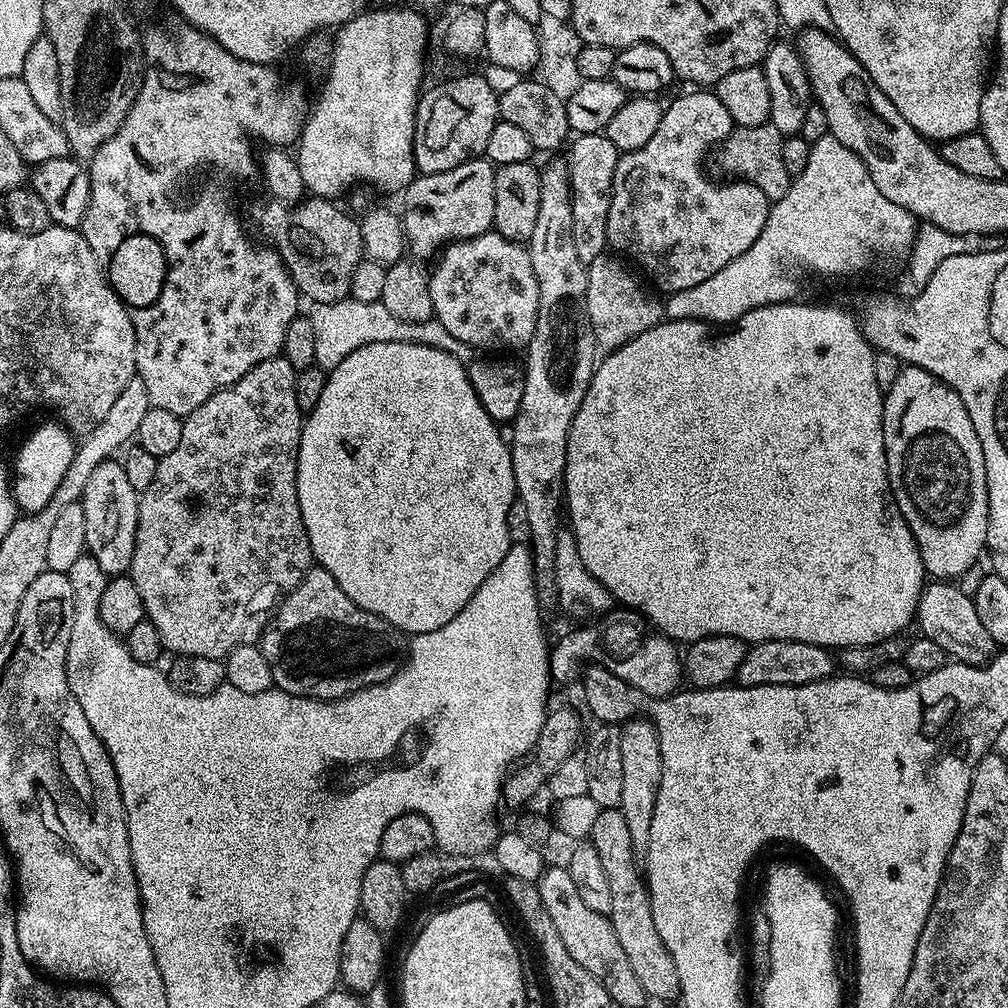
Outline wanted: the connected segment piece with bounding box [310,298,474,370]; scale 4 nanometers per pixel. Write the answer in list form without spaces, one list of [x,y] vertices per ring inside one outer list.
[[[339,300],[333,304],[317,304],[310,312],[310,319],[314,326],[314,358],[315,367],[325,370],[331,370],[346,358],[346,354],[354,354],[362,346],[370,346],[370,342],[414,342],[415,344],[425,344],[434,346],[434,350],[446,350],[454,358],[462,362],[468,362],[473,359],[474,352],[466,346],[466,342],[458,342],[454,334],[442,326],[435,318],[426,321],[424,324],[411,324],[392,314],[382,303],[372,300]]]

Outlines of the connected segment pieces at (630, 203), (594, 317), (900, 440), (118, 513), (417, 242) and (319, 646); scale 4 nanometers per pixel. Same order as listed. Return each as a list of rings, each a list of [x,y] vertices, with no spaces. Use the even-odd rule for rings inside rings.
[[[688,90],[685,96],[665,107],[654,138],[650,138],[642,150],[623,153],[614,170],[608,243],[613,249],[617,248],[615,251],[621,257],[629,256],[664,294],[690,290],[690,286],[706,282],[706,278],[718,274],[722,266],[734,262],[738,254],[746,254],[746,250],[754,246],[758,234],[762,234],[762,226],[766,226],[770,201],[758,186],[745,180],[711,184],[704,177],[704,155],[723,144],[733,127],[730,113],[718,102],[715,91]]]
[[[609,253],[587,265],[587,314],[597,345],[604,350],[620,348],[625,341],[661,323],[663,303],[646,292],[619,257]]]
[[[901,367],[894,386],[884,392],[884,453],[892,499],[902,518],[906,518],[910,534],[914,534],[925,573],[940,582],[955,581],[955,576],[970,571],[976,559],[985,555],[988,542],[986,458],[962,398],[934,374],[921,368]]]
[[[109,458],[94,466],[86,481],[84,495],[78,502],[82,506],[82,518],[86,524],[84,546],[87,555],[96,559],[109,578],[127,573],[136,541],[140,496],[134,486],[130,486],[119,459]]]
[[[486,158],[467,160],[462,166],[454,166],[454,170],[442,170],[438,174],[417,175],[402,193],[407,251],[413,252],[411,255],[417,261],[431,261],[453,240],[473,240],[489,231],[494,222],[495,181],[496,168]]]
[[[319,566],[309,568],[298,587],[280,601],[260,635],[258,647],[270,666],[275,687],[291,696],[310,696],[318,700],[341,700],[343,696],[386,682],[406,659],[405,637],[382,618],[346,598],[342,586]]]

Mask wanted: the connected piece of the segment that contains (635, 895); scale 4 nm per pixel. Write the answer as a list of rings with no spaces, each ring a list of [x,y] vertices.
[[[619,808],[600,809],[590,842],[594,850],[598,850],[598,859],[602,861],[606,879],[610,881],[610,910],[606,915],[614,926],[618,946],[622,946],[626,954],[626,962],[630,962],[630,970],[634,970],[638,982],[642,982],[645,997],[679,1001],[678,966],[674,966],[674,958],[670,958],[666,942],[662,942],[662,938],[658,938],[658,930],[654,930],[648,885],[642,875],[641,865],[640,868],[636,865],[638,854],[634,850],[634,842],[630,842],[630,829],[626,827],[626,818],[622,818]]]

